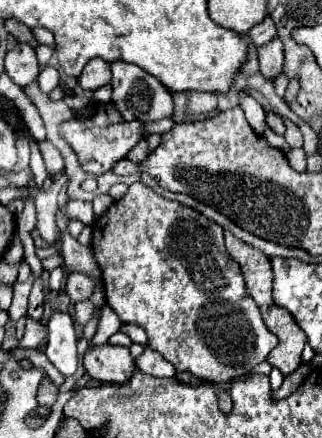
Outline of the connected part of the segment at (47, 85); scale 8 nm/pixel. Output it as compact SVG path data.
M44 66L40 76L38 76L38 84L40 84L40 90L42 92L52 92L56 86L58 86L60 78L58 78L58 70L54 66Z

